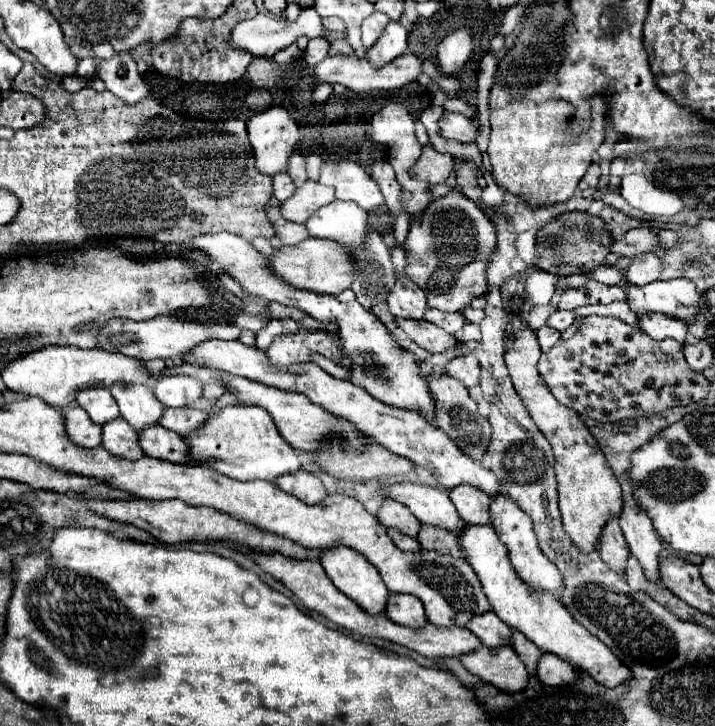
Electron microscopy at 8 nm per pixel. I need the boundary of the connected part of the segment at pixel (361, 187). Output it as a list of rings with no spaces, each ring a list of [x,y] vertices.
[[[352,161],[324,163],[320,171],[320,183],[332,185],[336,189],[336,199],[354,201],[366,211],[384,203],[380,187],[370,179],[370,175]]]

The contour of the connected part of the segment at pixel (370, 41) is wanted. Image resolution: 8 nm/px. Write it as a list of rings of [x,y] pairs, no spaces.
[[[374,11],[368,19],[364,19],[364,23],[362,23],[362,43],[364,43],[366,49],[376,43],[376,39],[382,35],[388,21],[390,21],[388,15],[384,15],[380,11]]]

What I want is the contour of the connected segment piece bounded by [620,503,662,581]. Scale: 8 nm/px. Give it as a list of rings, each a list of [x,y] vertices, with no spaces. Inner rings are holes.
[[[624,503],[620,527],[630,551],[642,563],[646,577],[658,581],[658,553],[662,551],[662,541],[658,539],[648,515],[644,515],[644,511],[640,511],[640,507],[636,507],[634,503]]]

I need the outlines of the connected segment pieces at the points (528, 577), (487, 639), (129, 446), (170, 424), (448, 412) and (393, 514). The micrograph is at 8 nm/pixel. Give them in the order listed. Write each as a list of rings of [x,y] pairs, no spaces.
[[[504,493],[490,497],[490,523],[496,529],[496,533],[500,535],[500,541],[508,547],[510,563],[514,565],[520,579],[526,585],[530,585],[532,589],[548,591],[548,593],[552,593],[556,597],[562,597],[560,571],[542,555],[542,551],[540,551],[540,547],[536,543],[534,529],[532,529],[532,519],[514,503],[514,499],[508,499]]]
[[[486,611],[484,615],[472,617],[466,623],[468,631],[472,631],[476,637],[480,637],[480,643],[486,647],[500,647],[500,645],[508,645],[510,639],[510,627],[500,621],[500,617],[494,611]]]
[[[120,417],[112,423],[102,425],[102,447],[108,453],[118,455],[122,459],[136,461],[136,459],[144,457],[136,437],[138,437],[136,429],[128,427],[128,423],[124,423],[124,419],[120,419]]]
[[[164,407],[164,419],[160,419],[160,425],[170,431],[176,431],[178,435],[186,435],[188,431],[194,431],[196,427],[200,427],[206,419],[208,419],[208,413],[198,409]]]
[[[442,373],[438,377],[428,377],[428,385],[430,385],[432,397],[436,399],[436,427],[444,429],[466,455],[480,461],[486,451],[486,445],[490,441],[492,427],[490,427],[488,419],[478,413],[476,401],[468,395],[468,389],[458,379],[454,379],[446,373]]]
[[[386,499],[382,503],[382,507],[376,513],[376,519],[378,519],[380,525],[396,527],[410,537],[416,537],[416,533],[420,529],[420,521],[408,511],[408,507],[404,507],[398,501],[392,501],[392,499]]]

